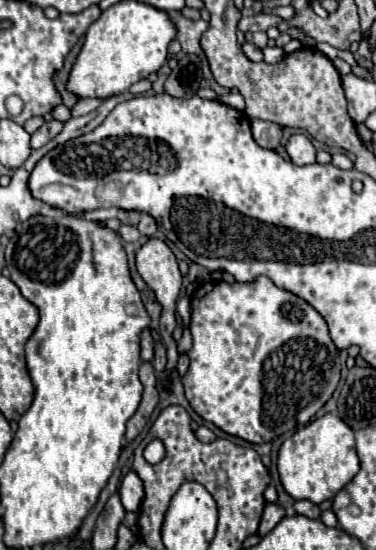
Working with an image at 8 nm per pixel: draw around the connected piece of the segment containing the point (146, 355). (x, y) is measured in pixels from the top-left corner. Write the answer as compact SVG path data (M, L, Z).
M144 330L142 332L142 360L150 362L152 358L154 358L154 340L152 340L150 330Z

